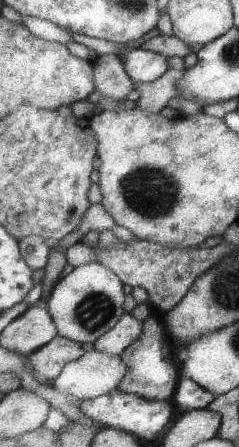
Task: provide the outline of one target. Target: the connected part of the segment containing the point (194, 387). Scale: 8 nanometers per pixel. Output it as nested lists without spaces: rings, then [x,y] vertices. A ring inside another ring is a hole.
[[[182,377],[177,393],[170,401],[172,401],[172,405],[175,404],[176,411],[180,415],[184,412],[196,410],[197,408],[209,408],[217,397],[191,378]]]

